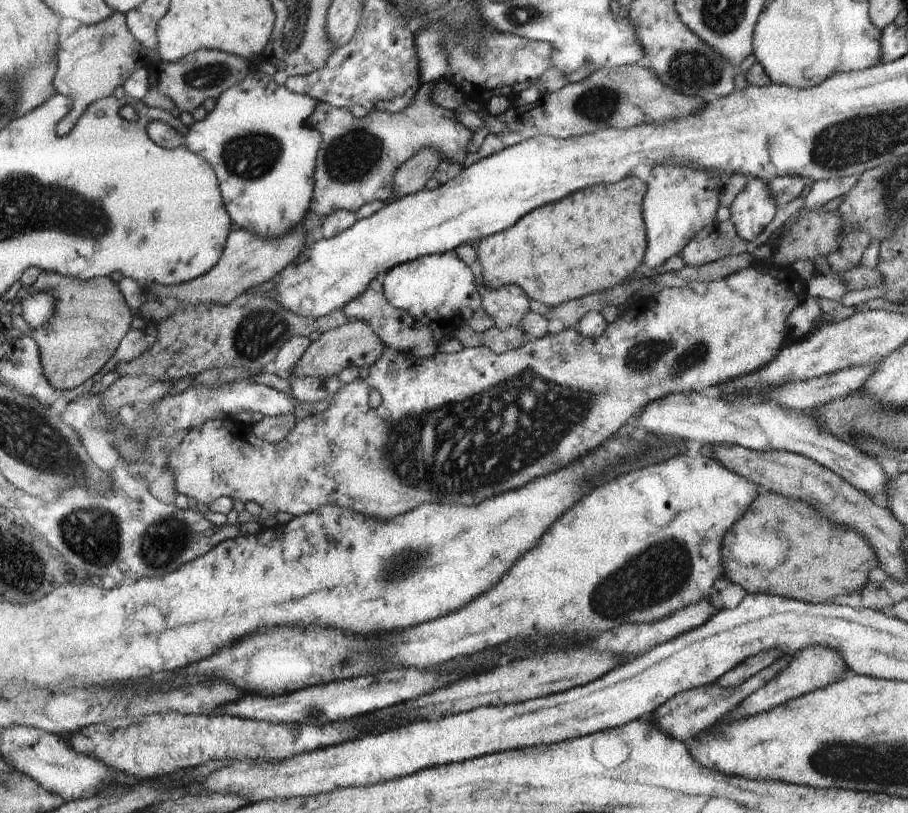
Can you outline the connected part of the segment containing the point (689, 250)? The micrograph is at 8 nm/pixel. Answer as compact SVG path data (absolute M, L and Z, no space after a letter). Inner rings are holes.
M731 220L712 224L696 232L696 236L682 248L680 257L685 265L701 266L734 254L747 253L750 246L742 241Z

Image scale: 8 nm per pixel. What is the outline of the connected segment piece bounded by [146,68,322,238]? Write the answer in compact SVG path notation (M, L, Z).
M253 68L242 82L222 92L217 100L216 108L202 122L194 122L189 127L188 135L180 134L164 122L150 120L146 124L150 140L162 148L178 148L188 140L188 148L208 160L208 164L214 168L220 182L224 208L232 223L238 224L241 229L250 230L262 238L276 238L284 236L292 228L301 227L312 202L315 163L322 145L320 132L308 124L319 101L306 94L291 92L285 85L278 85L258 68Z

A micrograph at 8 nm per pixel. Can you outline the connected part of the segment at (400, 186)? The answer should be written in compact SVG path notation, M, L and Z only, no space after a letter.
M422 150L410 158L392 176L396 199L425 190L426 182L434 177L442 156L436 150Z

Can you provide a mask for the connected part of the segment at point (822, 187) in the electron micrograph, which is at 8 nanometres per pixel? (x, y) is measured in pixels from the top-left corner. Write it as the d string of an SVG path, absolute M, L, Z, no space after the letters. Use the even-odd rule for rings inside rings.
M858 175L852 177L834 178L820 180L811 184L810 194L805 198L804 210L816 210L823 207L826 203L844 196L848 190L852 190L858 182Z

